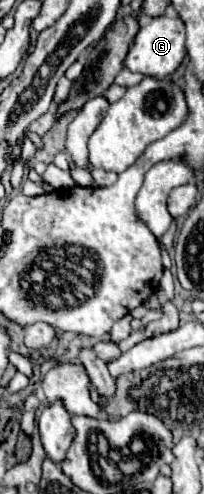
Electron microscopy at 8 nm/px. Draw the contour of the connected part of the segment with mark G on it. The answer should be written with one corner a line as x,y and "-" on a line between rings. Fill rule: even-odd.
158,16
158,18
144,18
140,22
140,30
124,58
124,68
140,72
144,76
152,76
158,80
164,80
170,76
184,60
186,56
186,46
184,46
184,24
180,18
168,18
168,16

